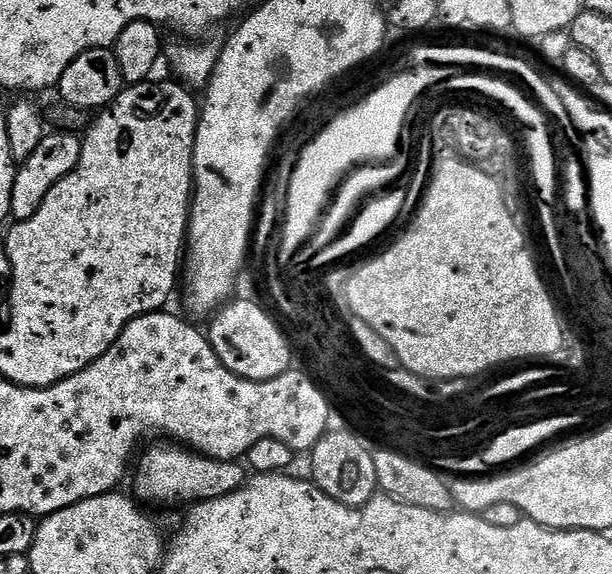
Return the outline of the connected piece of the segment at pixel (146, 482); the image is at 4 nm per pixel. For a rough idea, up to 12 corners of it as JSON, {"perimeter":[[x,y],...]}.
{"perimeter":[[185,446],[149,448],[132,473],[146,505],[214,500],[247,479],[240,463]]}

